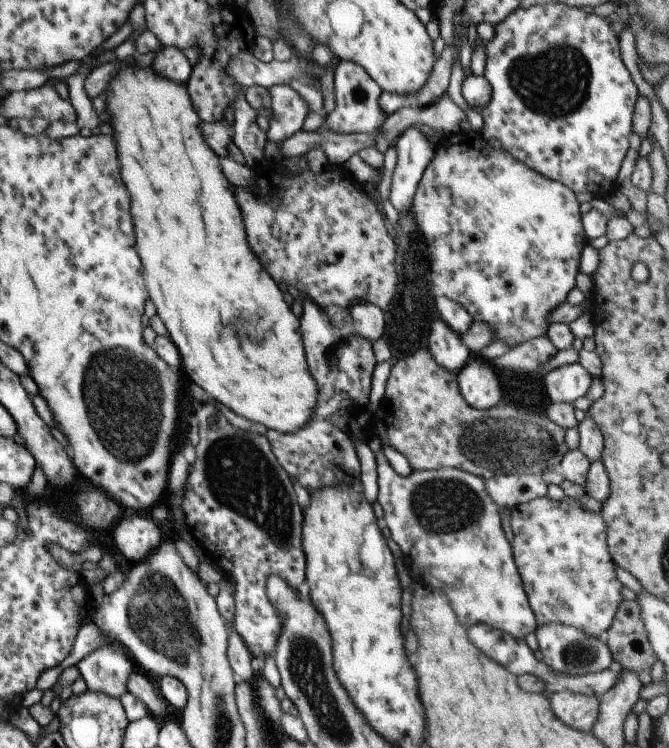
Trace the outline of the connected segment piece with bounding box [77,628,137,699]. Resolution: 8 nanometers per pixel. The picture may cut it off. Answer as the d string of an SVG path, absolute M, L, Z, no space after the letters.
M100 628L98 630L107 642L82 658L77 667L87 690L119 699L127 691L128 678L137 665L116 638Z

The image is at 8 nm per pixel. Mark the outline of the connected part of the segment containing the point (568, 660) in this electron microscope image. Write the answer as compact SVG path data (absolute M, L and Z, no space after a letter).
M564 624L538 625L535 630L540 657L554 672L570 674L570 676L602 672L609 668L613 661L612 652L600 638L586 636L582 630Z

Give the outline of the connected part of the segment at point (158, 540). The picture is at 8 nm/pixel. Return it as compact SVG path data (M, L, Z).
M124 514L111 531L113 544L132 564L148 558L162 544L161 527L147 514Z

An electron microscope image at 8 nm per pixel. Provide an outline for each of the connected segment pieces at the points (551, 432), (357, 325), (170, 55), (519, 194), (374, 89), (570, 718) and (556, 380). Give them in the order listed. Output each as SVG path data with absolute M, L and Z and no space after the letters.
M427 346L394 362L385 385L384 400L391 410L391 423L386 429L390 446L404 454L413 470L436 470L452 467L489 479L506 473L542 474L544 470L558 468L564 454L570 450L566 446L565 430L554 424L548 417L528 414L508 406L503 399L492 408L478 409L467 404L458 386L456 374L438 366Z
M354 303L350 307L352 324L347 331L374 343L384 334L384 312L372 303Z
M163 46L156 52L153 59L152 70L168 80L174 82L188 82L193 70L193 65L188 61L184 49L176 46Z
M461 131L457 136L446 137L436 145L434 158L424 171L411 203L414 222L420 227L420 232L424 235L430 252L431 278L435 296L444 295L458 302L474 318L474 322L486 322L494 330L496 339L510 346L524 344L532 338L544 336L549 326L548 314L560 304L565 303L568 293L575 287L576 275L579 273L580 254L587 244L579 206L575 192L572 192L570 188L561 182L544 178L543 174L538 174L535 170L530 170L526 164L516 160L504 149L496 150L482 136L481 131L472 133Z
M339 61L334 72L334 96L336 96L336 106L330 114L326 114L324 126L332 134L352 134L366 133L375 136L376 148L382 154L393 145L384 138L380 132L383 130L384 120L387 116L380 108L380 95L383 93L382 88L370 78L365 68L355 62Z
M553 689L550 704L554 714L568 726L582 732L591 732L599 713L599 697L574 692L570 689Z
M574 363L554 368L544 378L552 403L573 404L586 396L593 376L580 363Z

